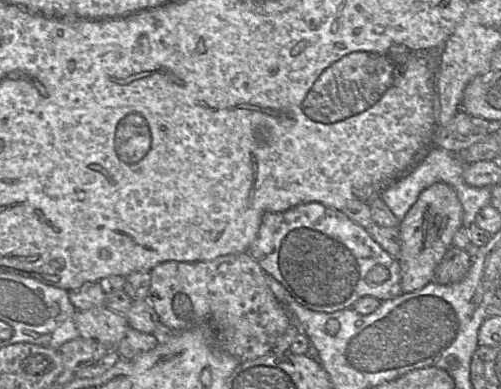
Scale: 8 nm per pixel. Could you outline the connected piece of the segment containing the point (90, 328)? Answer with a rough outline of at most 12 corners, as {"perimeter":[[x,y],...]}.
{"perimeter":[[106,307],[76,309],[81,338],[116,350],[130,328]]}

